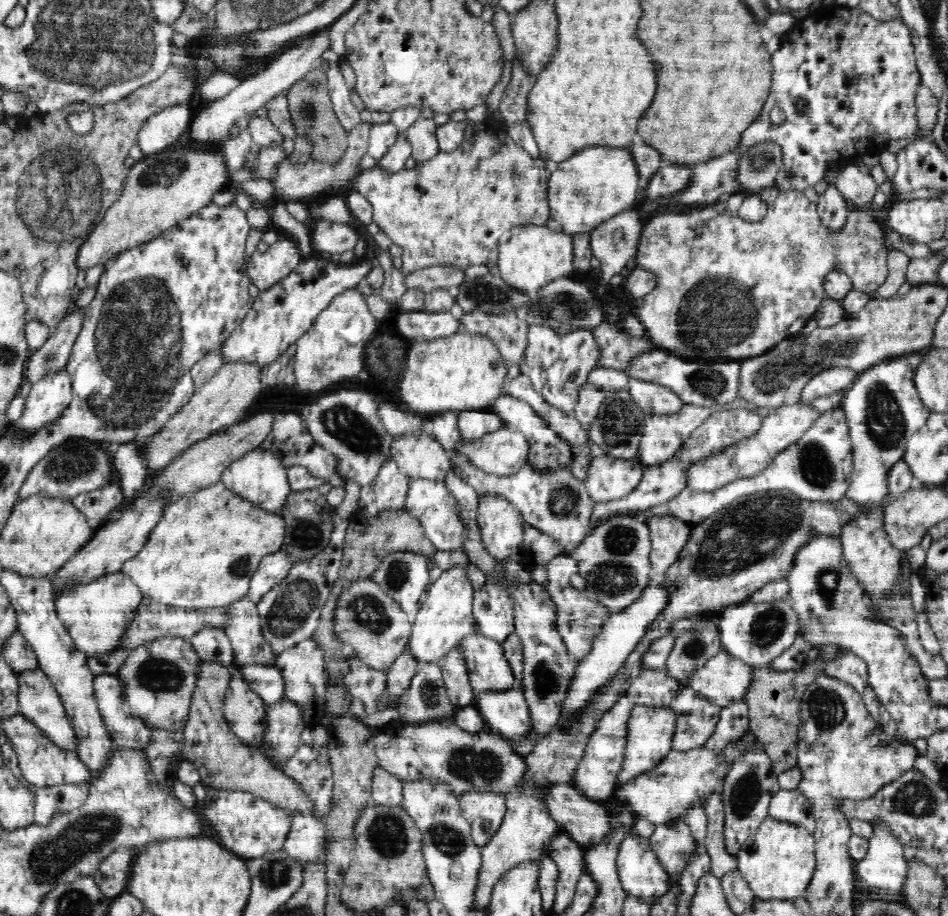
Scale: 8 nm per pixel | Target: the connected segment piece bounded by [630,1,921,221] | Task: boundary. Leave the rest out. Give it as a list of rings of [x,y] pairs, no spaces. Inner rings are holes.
[[[833,1],[821,6],[805,19],[796,20],[793,28],[779,36],[776,41],[779,48],[771,54],[772,81],[769,93],[760,116],[744,130],[739,145],[730,153],[713,157],[712,160],[693,166],[690,182],[677,193],[667,197],[644,200],[630,209],[647,220],[652,212],[671,206],[692,206],[692,204],[714,204],[721,194],[738,193],[739,181],[736,169],[746,158],[752,145],[776,143],[782,151],[782,165],[776,174],[775,186],[780,191],[812,189],[823,179],[825,171],[836,164],[841,168],[861,160],[870,152],[881,153],[890,140],[908,138],[920,139],[918,135],[918,117],[916,117],[916,96],[921,74],[916,66],[914,45],[908,26],[900,18],[881,22],[861,11],[859,6],[843,7]],[[780,108],[785,120],[780,125],[772,123],[770,110]]]

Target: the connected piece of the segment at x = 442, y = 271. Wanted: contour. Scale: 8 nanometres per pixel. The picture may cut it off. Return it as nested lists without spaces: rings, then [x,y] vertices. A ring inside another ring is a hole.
[[[456,265],[429,266],[402,274],[406,288],[417,288],[422,292],[432,292],[436,289],[447,289],[452,291],[454,287],[464,282],[464,268]]]

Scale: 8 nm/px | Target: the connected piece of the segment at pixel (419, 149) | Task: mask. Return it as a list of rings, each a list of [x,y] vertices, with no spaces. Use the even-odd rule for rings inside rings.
[[[420,116],[414,124],[404,130],[403,133],[411,144],[411,157],[414,158],[416,164],[430,160],[440,152],[436,127],[434,119]]]

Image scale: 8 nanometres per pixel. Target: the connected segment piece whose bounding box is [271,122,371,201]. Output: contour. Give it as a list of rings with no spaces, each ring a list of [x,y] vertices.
[[[358,123],[347,134],[347,148],[343,157],[337,162],[337,165],[324,163],[324,161],[312,161],[309,160],[305,163],[291,162],[289,157],[286,156],[279,162],[279,165],[275,168],[275,174],[273,182],[273,190],[281,199],[285,200],[300,200],[304,199],[304,196],[310,196],[310,194],[322,194],[322,190],[326,188],[336,188],[336,190],[348,190],[350,184],[354,183],[355,176],[359,174],[359,164],[362,157],[367,154],[367,146],[369,143],[369,130],[371,125],[368,123]]]

